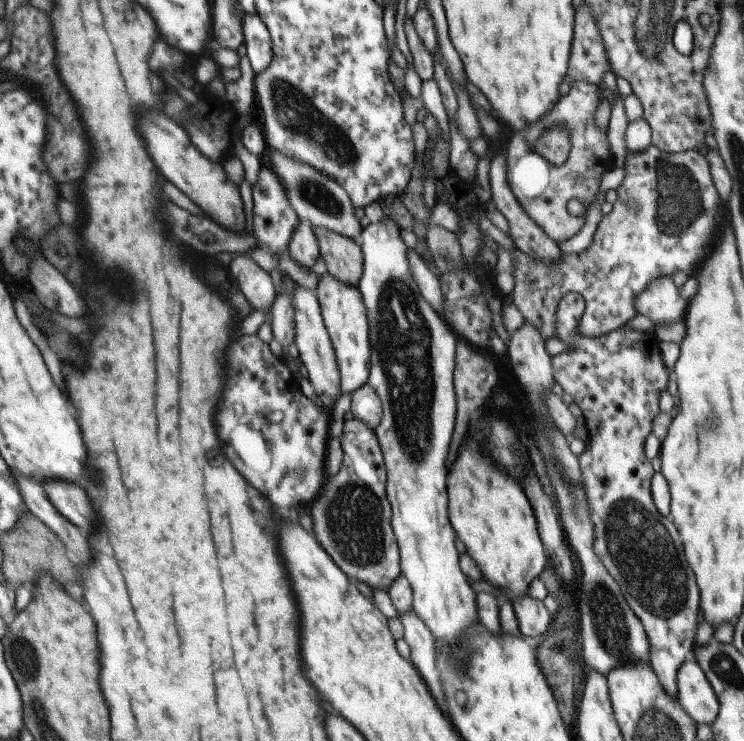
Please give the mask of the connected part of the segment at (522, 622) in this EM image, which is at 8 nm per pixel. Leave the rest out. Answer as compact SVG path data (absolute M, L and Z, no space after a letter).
M526 594L514 599L513 609L519 624L519 632L527 637L542 637L552 626L552 616L541 600Z

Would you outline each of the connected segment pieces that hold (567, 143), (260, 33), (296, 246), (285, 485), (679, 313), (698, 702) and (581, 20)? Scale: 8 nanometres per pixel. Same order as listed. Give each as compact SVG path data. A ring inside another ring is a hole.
M554 124L536 140L533 150L549 163L560 167L565 163L571 149L571 134L563 124Z
M256 12L244 13L241 20L244 43L253 72L262 72L270 64L273 55L270 31Z
M300 221L289 242L287 252L291 259L309 271L313 271L316 261L321 256L319 244L310 223Z
M244 336L240 338L238 342L234 342L228 352L226 352L226 358L228 358L228 382L226 382L226 390L224 390L224 396L222 396L222 402L220 402L220 408L218 408L218 416L216 416L216 424L218 424L218 436L220 436L220 444L226 452L226 456L232 460L232 464L240 470L240 474L258 490L258 492L264 492L264 496L278 508L300 508L304 504L310 504L316 500L318 492L326 484L325 476L325 458L327 451L327 440L329 437L329 418L330 412L327 408L318 407L310 398L307 398L302 391L300 391L300 384L292 374L288 365L281 357L277 357L272 353L268 343L260 342L258 336ZM282 414L282 420L280 423L272 424L268 422L267 416L278 416Z
M662 277L646 285L646 290L635 296L635 311L651 318L658 325L684 320L687 302L674 285L672 277Z
M693 655L677 670L677 699L697 724L703 722L711 725L717 719L717 696Z
M584 3L574 16L574 40L570 48L568 76L570 80L601 86L604 73L610 70L601 32Z

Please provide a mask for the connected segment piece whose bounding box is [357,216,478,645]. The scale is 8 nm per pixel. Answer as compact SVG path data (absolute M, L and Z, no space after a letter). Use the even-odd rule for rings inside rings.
M386 216L383 220L370 223L363 228L359 243L363 252L363 275L357 286L362 293L364 304L367 308L368 324L370 327L370 342L371 342L371 357L370 357L370 372L367 382L378 393L383 406L383 415L375 428L381 451L385 460L387 470L387 497L391 504L392 511L392 528L397 538L399 553L401 556L401 574L408 579L411 589L413 590L413 609L417 615L424 621L424 624L430 629L430 632L435 638L435 642L447 645L457 641L457 638L463 633L463 630L470 625L478 622L477 616L477 600L474 598L474 591L468 585L468 580L464 571L461 569L460 552L456 550L456 534L454 534L453 526L449 519L448 498L446 498L446 458L448 458L448 450L450 450L450 442L452 442L452 432L454 432L454 422L456 422L456 392L454 392L454 350L456 350L456 336L454 332L448 328L448 324L444 322L442 316L438 316L438 312L422 297L416 281L412 277L410 264L408 263L408 247L400 237L401 226L390 216Z

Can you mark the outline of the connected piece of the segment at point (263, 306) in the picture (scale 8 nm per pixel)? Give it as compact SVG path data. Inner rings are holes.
M238 256L230 264L230 270L248 302L256 310L264 311L270 316L269 312L277 294L270 273L246 256Z

